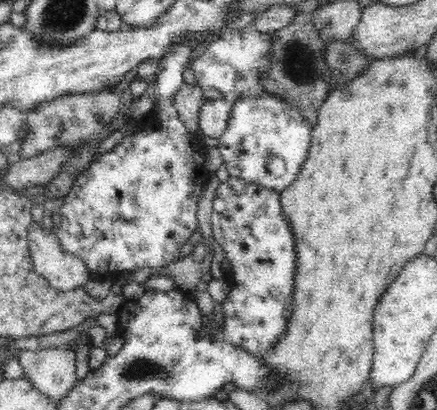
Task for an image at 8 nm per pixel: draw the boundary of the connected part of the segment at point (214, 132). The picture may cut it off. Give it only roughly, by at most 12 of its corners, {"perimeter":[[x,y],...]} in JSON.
{"perimeter":[[231,98],[206,99],[198,110],[202,134],[218,139],[229,124]]}

